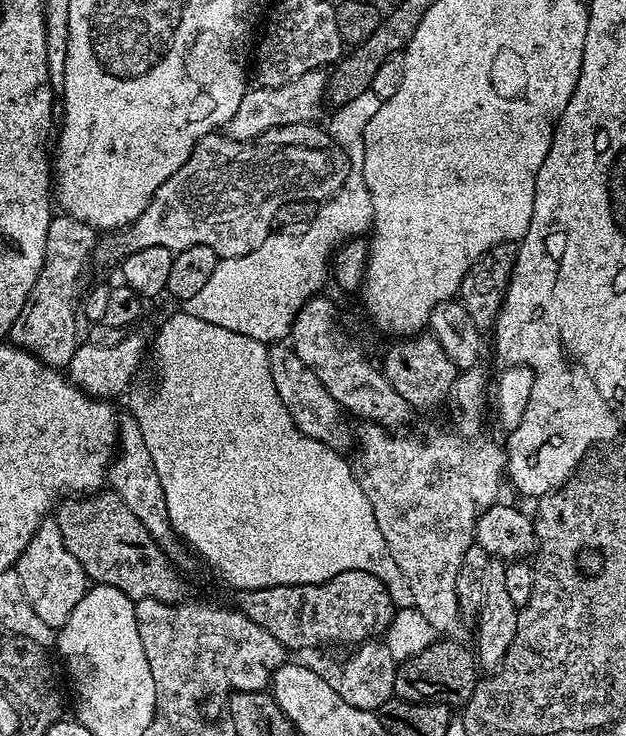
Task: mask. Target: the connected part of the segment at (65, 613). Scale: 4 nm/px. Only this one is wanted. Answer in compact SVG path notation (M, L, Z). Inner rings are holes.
M55 518L41 520L38 530L30 538L26 550L16 559L14 570L22 582L24 596L46 626L59 628L70 618L70 610L78 606L86 591L86 577L78 558L66 550L62 542L62 530L58 530Z

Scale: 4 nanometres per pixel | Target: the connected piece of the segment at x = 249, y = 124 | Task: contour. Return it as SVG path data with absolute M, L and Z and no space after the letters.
M319 68L310 70L282 86L249 87L244 93L242 102L238 102L238 110L234 110L234 118L230 118L230 122L226 125L226 135L231 140L256 140L275 128L315 121L320 107L325 107L327 91L327 75Z

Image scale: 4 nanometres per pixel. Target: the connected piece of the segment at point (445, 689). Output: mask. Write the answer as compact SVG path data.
M437 638L409 660L401 660L394 674L394 696L397 700L431 702L449 706L463 706L474 694L478 679L478 661L473 649L459 644L456 638Z

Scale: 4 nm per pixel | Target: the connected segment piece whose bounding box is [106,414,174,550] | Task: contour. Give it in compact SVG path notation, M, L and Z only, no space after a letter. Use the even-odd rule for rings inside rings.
M130 414L125 415L118 424L118 451L108 465L107 483L111 491L126 507L134 513L134 518L146 526L146 530L161 548L171 549L174 533L172 523L166 514L166 496L162 494L162 482L158 482L158 470L154 470L154 458L150 458L150 450L146 450L146 438L138 426L138 422Z

